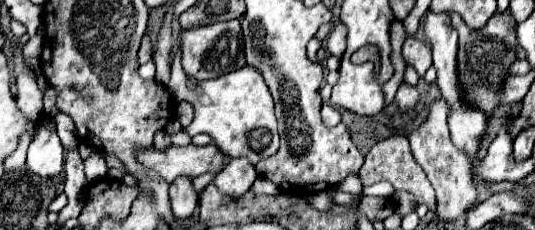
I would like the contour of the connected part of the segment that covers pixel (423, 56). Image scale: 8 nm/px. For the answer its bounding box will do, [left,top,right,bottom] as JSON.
[402,37,432,77]

